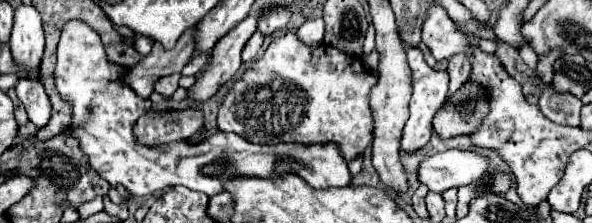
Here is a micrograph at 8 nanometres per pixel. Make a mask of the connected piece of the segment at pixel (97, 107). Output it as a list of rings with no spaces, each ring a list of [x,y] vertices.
[[[71,20],[63,26],[53,72],[55,90],[63,102],[71,104],[73,110],[71,126],[67,126],[69,134],[79,140],[79,146],[87,154],[91,168],[111,186],[121,184],[137,198],[179,184],[207,196],[215,196],[223,192],[223,182],[229,182],[229,178],[277,178],[277,174],[283,170],[299,174],[313,188],[347,186],[351,182],[347,160],[333,142],[307,146],[263,146],[245,142],[245,138],[239,134],[215,132],[193,146],[187,146],[184,141],[171,142],[170,146],[143,146],[135,140],[133,126],[137,122],[137,110],[147,110],[151,100],[139,98],[139,94],[135,94],[135,90],[125,84],[127,74],[129,70],[125,66],[111,64],[107,60],[101,38],[93,28],[81,20]]]

